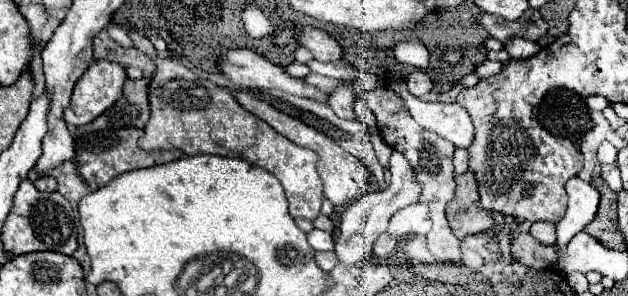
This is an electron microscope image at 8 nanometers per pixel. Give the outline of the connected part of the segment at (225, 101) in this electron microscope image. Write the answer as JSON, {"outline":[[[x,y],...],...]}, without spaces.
{"outline":[[[133,25],[129,29],[129,37],[137,49],[151,55],[157,63],[157,73],[153,75],[149,85],[151,119],[147,121],[145,135],[139,141],[141,149],[153,151],[175,147],[181,149],[185,155],[211,153],[247,159],[249,163],[273,173],[281,181],[289,201],[289,213],[293,217],[305,217],[311,221],[317,219],[321,211],[323,185],[315,169],[315,163],[319,159],[315,151],[299,147],[293,141],[279,135],[265,121],[243,109],[227,89],[197,77],[193,71],[189,71],[175,59],[159,57],[149,39],[137,33]]]}

